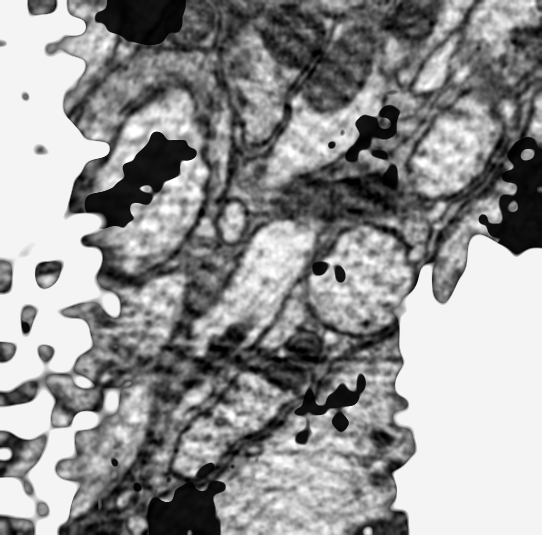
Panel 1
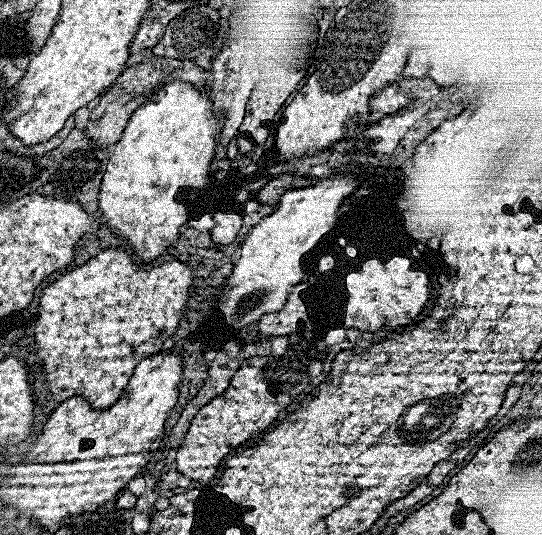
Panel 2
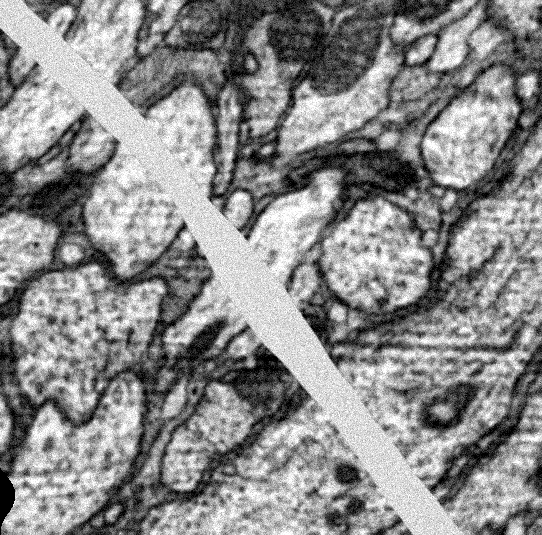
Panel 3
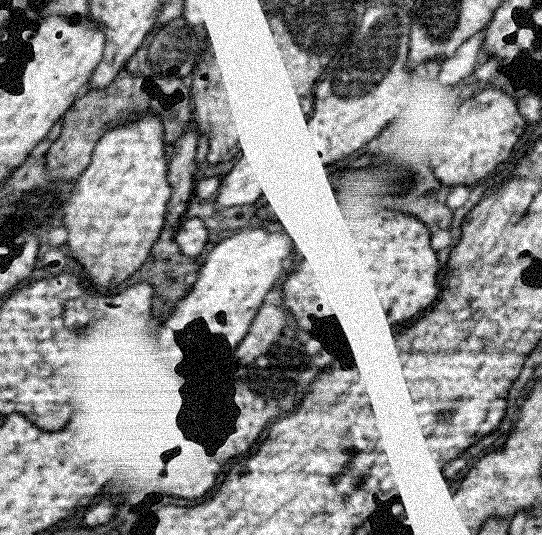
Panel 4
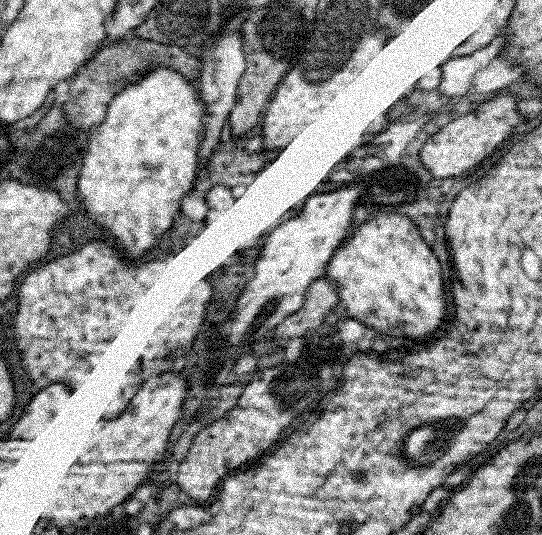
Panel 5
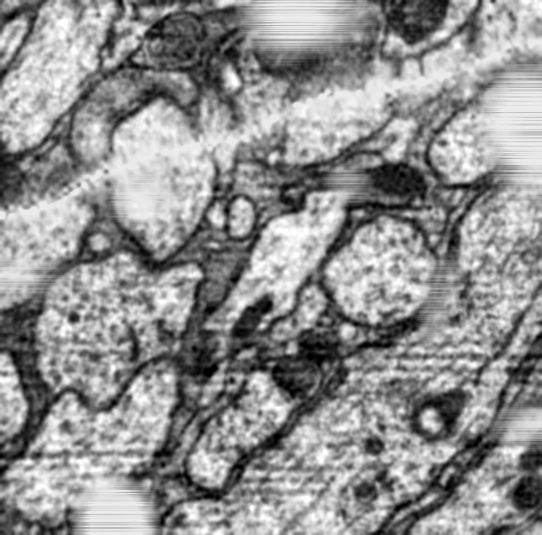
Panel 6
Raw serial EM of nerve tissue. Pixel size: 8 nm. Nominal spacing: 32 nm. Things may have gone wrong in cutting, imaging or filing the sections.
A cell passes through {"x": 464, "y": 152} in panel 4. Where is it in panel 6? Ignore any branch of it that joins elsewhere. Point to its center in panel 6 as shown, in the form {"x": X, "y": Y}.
{"x": 474, "y": 143}

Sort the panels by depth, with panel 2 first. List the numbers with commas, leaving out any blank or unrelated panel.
2, 5, 6, 3, 1, 4

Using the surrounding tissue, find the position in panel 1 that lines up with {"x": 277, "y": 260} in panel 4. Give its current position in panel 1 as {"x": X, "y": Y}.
{"x": 301, "y": 253}

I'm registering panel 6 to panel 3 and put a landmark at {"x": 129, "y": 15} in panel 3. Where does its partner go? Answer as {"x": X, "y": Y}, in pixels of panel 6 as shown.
{"x": 89, "y": 33}

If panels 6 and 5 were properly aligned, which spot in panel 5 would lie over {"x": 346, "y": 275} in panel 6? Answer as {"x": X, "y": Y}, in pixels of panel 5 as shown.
{"x": 350, "y": 273}

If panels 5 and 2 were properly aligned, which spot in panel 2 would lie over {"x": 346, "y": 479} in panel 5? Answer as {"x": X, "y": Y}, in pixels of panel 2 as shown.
{"x": 348, "y": 446}

